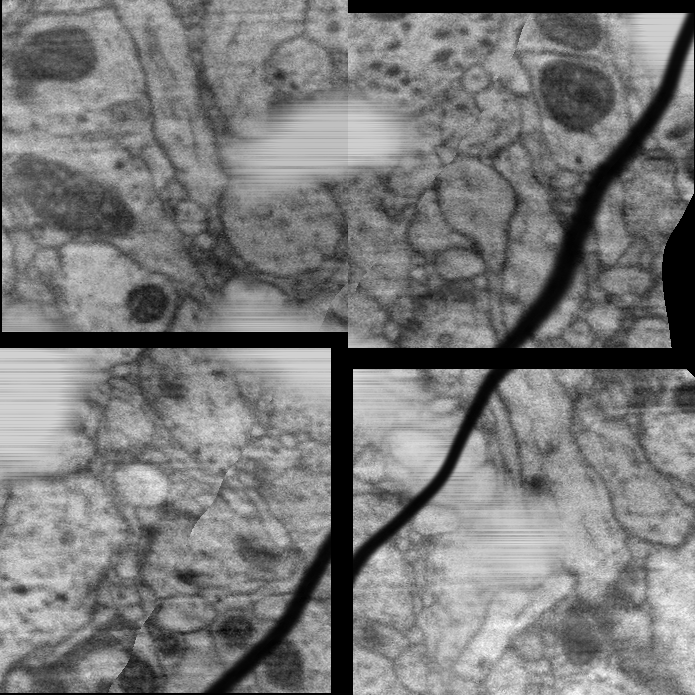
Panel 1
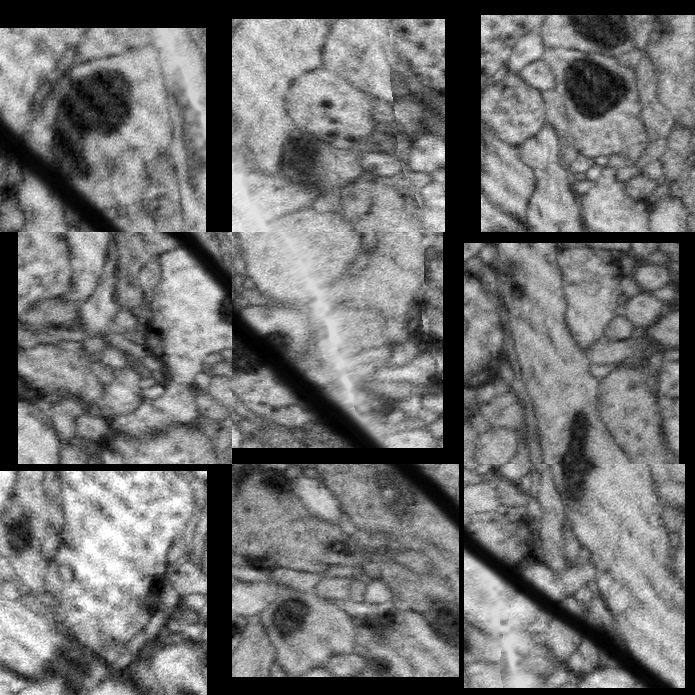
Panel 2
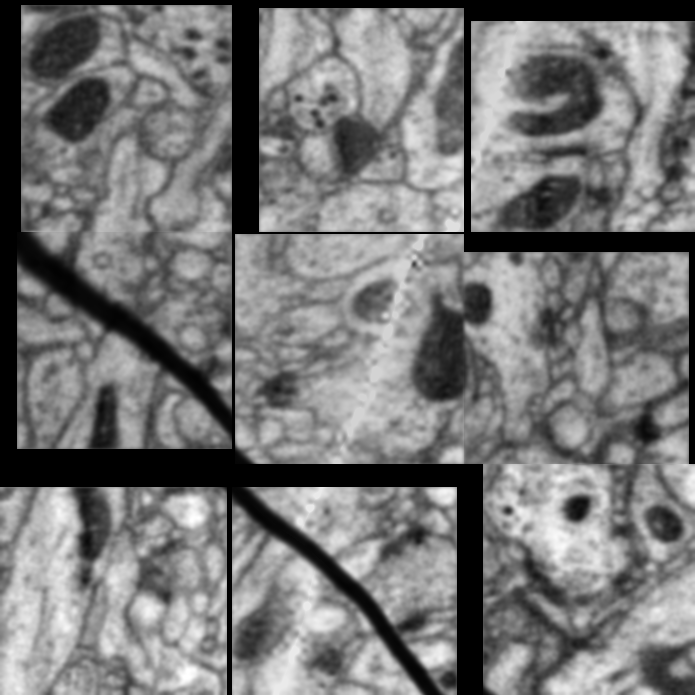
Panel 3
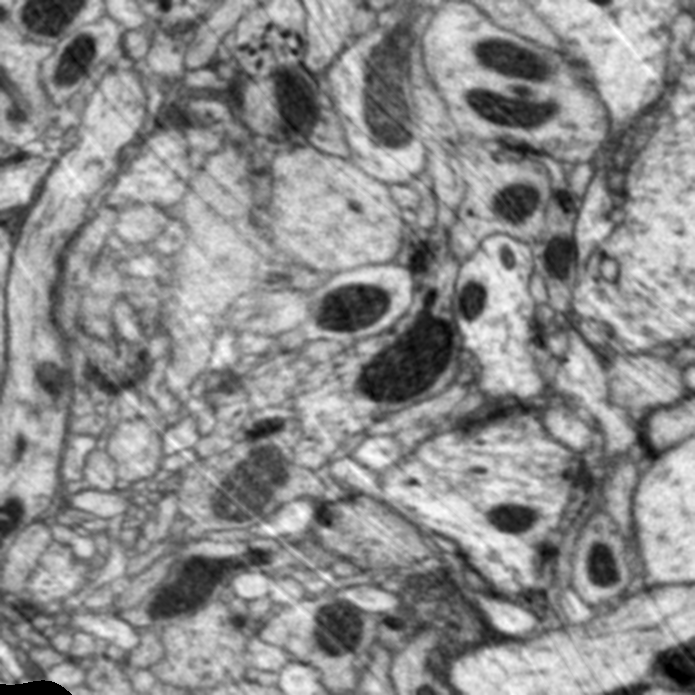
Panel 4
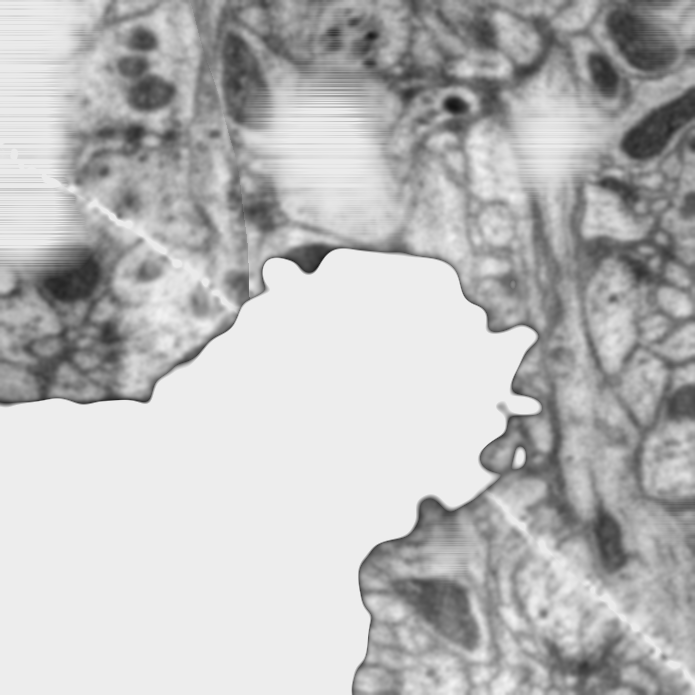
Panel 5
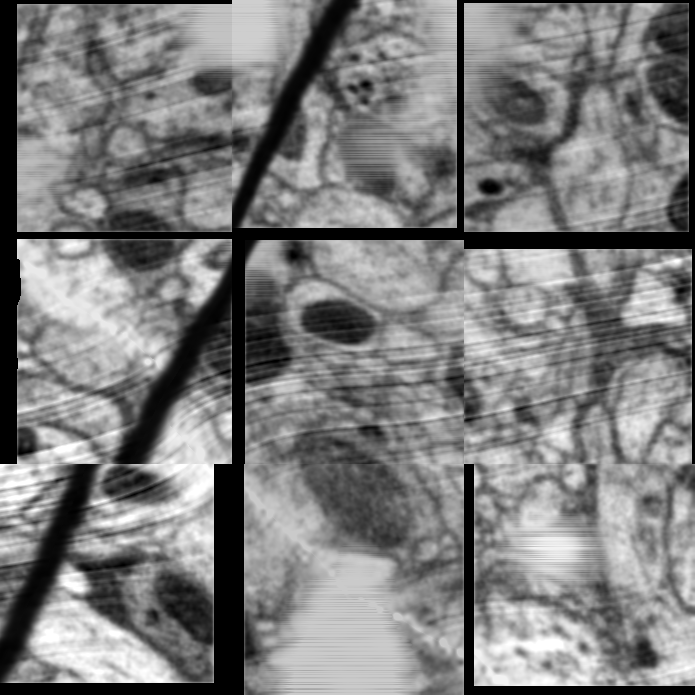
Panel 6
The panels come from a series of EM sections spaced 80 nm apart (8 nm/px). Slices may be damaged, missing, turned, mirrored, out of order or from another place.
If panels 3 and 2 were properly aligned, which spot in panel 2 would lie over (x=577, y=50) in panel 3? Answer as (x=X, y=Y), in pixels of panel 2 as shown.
(x=75, y=71)

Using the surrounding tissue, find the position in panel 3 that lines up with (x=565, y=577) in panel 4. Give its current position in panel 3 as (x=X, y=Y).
(x=635, y=547)

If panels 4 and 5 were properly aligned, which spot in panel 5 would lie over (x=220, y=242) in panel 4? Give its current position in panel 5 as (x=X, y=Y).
(x=442, y=231)

